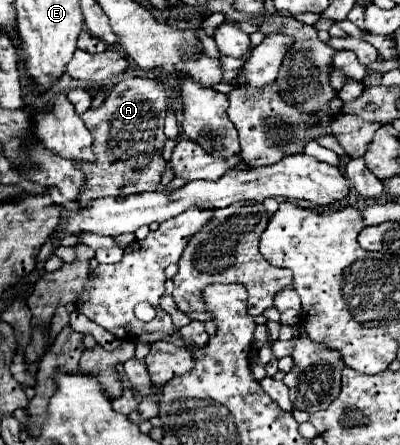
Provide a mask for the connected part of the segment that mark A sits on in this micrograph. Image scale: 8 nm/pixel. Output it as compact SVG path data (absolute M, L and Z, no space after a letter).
M129 76L129 78L123 78L121 82L117 82L111 88L107 100L99 108L87 110L81 116L85 126L93 134L93 150L95 150L97 160L95 162L71 160L71 162L75 162L75 166L79 166L79 170L83 170L83 176L85 176L83 190L77 198L77 202L91 202L91 200L103 198L103 196L127 196L127 194L133 194L133 192L153 192L153 190L157 190L159 178L161 178L161 174L165 172L165 166L167 166L167 162L161 156L165 140L167 140L165 134L163 134L165 110L167 110L167 94L165 94L165 84L159 78Z

